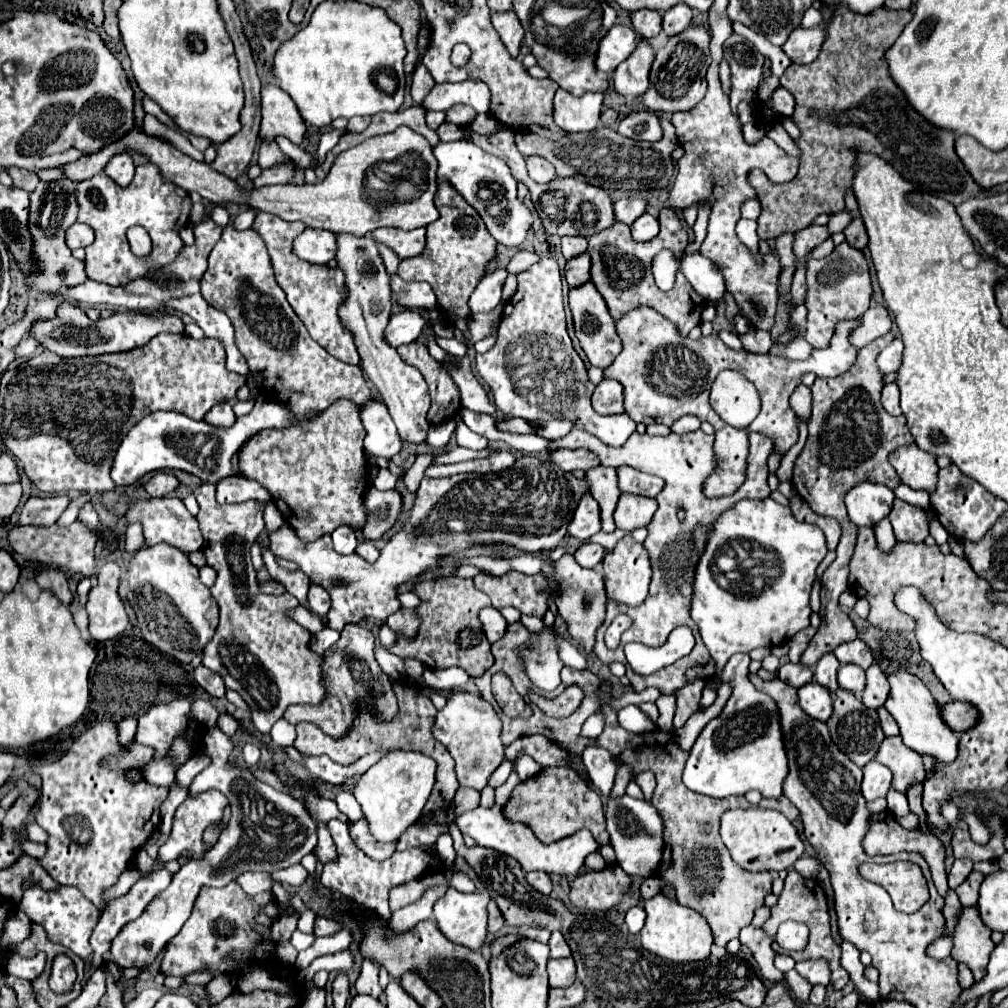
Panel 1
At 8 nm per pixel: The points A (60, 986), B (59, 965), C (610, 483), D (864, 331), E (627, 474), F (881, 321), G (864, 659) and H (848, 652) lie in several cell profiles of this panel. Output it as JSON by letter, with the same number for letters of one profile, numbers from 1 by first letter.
{"A":1,"B":1,"C":2,"D":3,"E":4,"F":3,"G":5,"H":5}

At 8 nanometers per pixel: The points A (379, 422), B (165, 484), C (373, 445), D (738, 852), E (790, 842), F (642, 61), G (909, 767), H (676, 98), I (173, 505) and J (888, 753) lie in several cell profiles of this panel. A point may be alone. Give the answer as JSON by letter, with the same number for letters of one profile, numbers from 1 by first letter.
{"A":1,"B":2,"C":1,"D":3,"E":3,"F":4,"G":5,"H":6,"I":7,"J":5}

